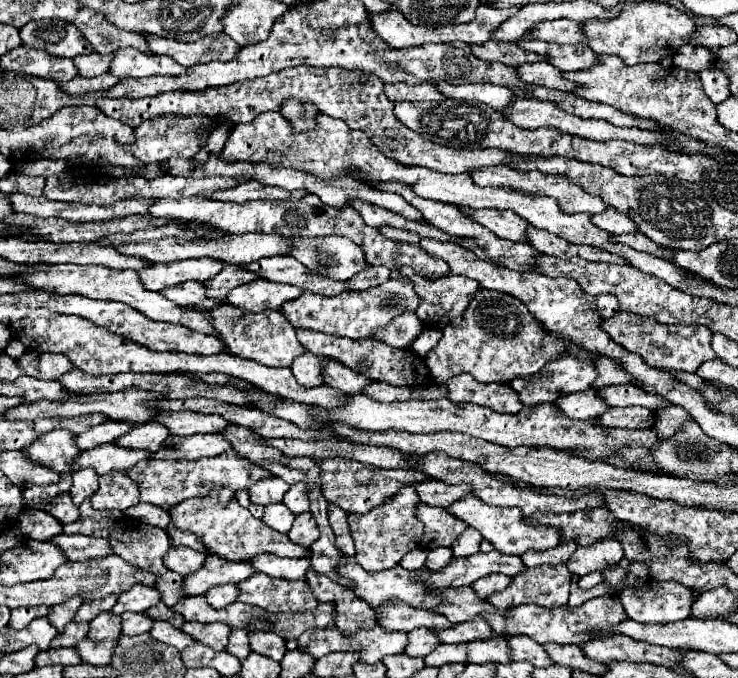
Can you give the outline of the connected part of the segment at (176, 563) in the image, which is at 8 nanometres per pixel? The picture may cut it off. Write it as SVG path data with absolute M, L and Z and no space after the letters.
M170 547L170 551L164 555L164 565L176 573L180 573L182 577L198 571L198 567L202 567L202 563L206 561L206 553L194 551L190 547Z

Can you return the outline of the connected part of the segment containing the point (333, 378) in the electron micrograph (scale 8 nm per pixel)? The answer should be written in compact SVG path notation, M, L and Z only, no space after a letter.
M328 361L324 365L324 383L346 393L346 395L358 395L362 393L368 385L374 383L374 379L366 379L366 375L358 375L350 369L346 369L342 363L336 361Z

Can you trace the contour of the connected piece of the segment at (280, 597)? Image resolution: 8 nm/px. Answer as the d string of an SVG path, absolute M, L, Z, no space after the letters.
M254 573L244 583L238 583L238 587L240 587L238 601L246 605L258 605L270 613L278 611L298 613L318 607L318 599L314 599L314 591L310 591L306 581L286 581Z

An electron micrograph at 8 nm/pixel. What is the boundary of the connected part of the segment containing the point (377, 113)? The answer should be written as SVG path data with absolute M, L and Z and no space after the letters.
M292 67L280 73L266 75L262 79L254 81L240 81L234 85L226 87L214 87L208 91L172 91L166 95L158 97L144 97L144 99L100 99L98 109L114 117L130 127L136 127L142 123L142 119L150 119L154 115L162 113L182 113L182 115L208 115L208 117L226 117L234 123L250 123L256 115L264 111L280 111L282 103L286 99L300 99L312 103L320 113L326 113L330 117L346 121L350 129L360 129L364 131L378 149L386 153L386 157L396 159L402 165L418 165L418 167L428 167L440 173L450 173L450 175L460 175L460 173L470 173L476 169L486 169L486 167L496 167L496 165L508 165L510 161L518 159L514 153L506 151L494 151L494 149L476 149L476 151L466 151L466 149L452 149L452 147L442 147L438 143L426 141L422 135L410 131L406 125L402 125L392 109L394 103L386 99L384 95L384 83L374 77L366 75L362 71L348 71L348 69L318 69L318 67Z

